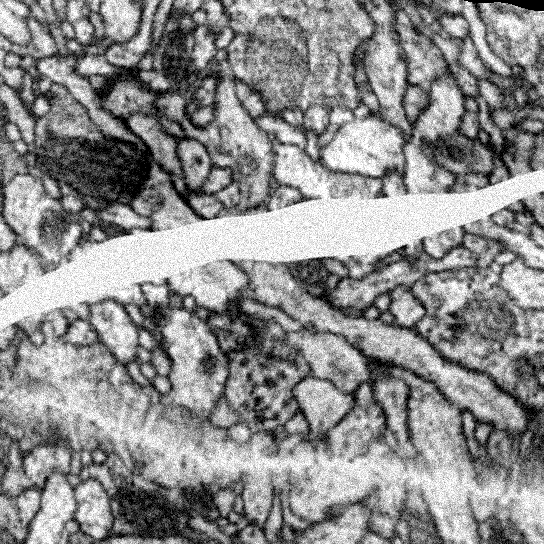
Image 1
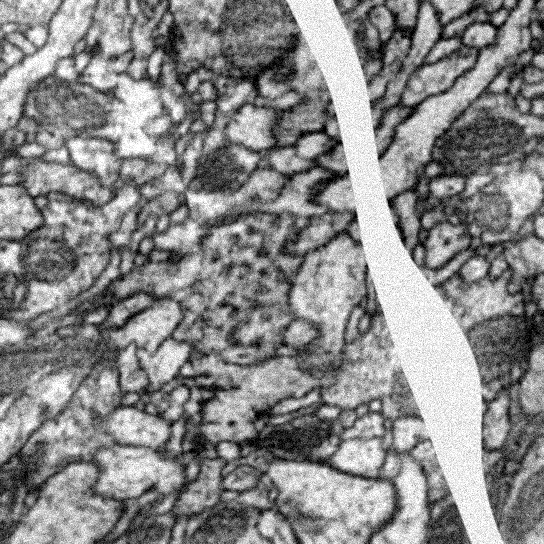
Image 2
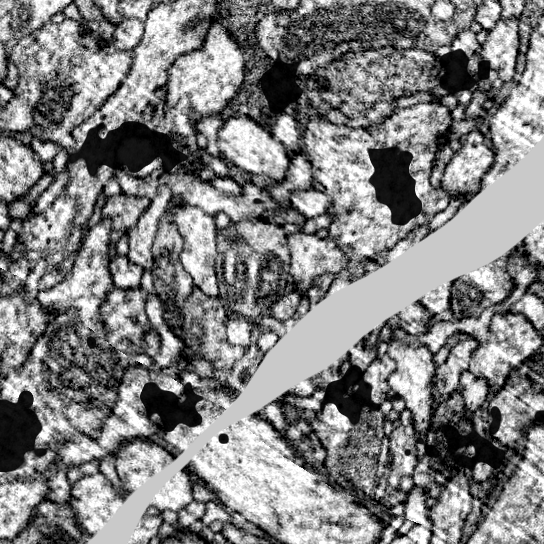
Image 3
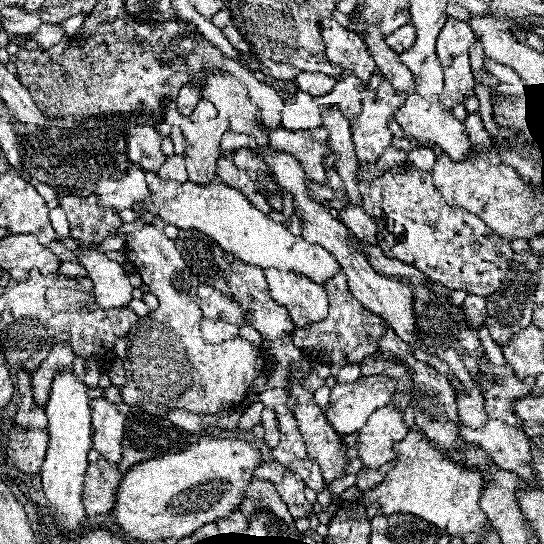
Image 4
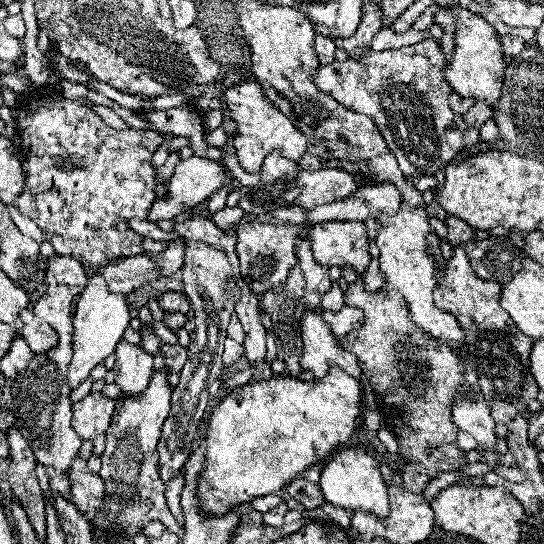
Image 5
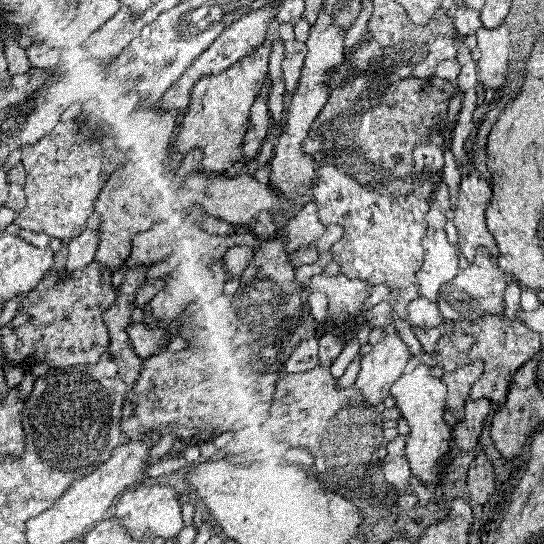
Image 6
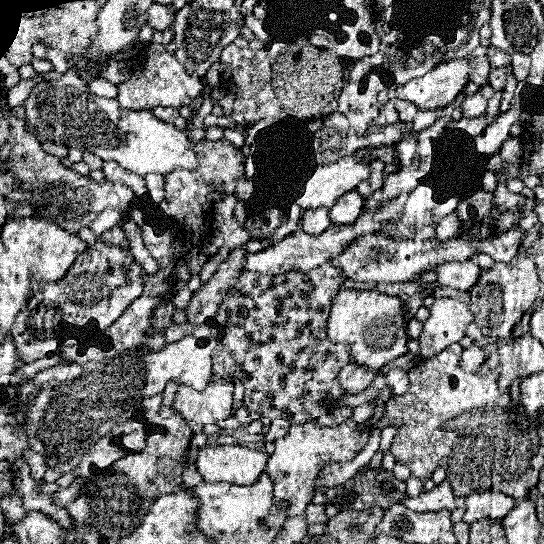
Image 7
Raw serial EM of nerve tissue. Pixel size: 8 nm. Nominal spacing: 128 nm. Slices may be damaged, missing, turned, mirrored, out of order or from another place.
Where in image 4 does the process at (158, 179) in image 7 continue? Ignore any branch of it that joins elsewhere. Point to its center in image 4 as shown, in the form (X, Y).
(307, 147)

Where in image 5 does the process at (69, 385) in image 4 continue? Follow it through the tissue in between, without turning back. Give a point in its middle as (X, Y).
(100, 318)

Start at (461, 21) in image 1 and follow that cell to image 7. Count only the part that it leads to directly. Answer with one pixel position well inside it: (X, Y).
(160, 17)

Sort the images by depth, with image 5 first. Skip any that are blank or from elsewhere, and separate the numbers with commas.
5, 3, 6, 4, 1, 2, 7

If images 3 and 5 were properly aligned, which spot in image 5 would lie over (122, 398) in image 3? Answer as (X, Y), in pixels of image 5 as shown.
(368, 398)

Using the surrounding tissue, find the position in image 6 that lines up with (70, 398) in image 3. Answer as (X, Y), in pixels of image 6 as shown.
(65, 464)

